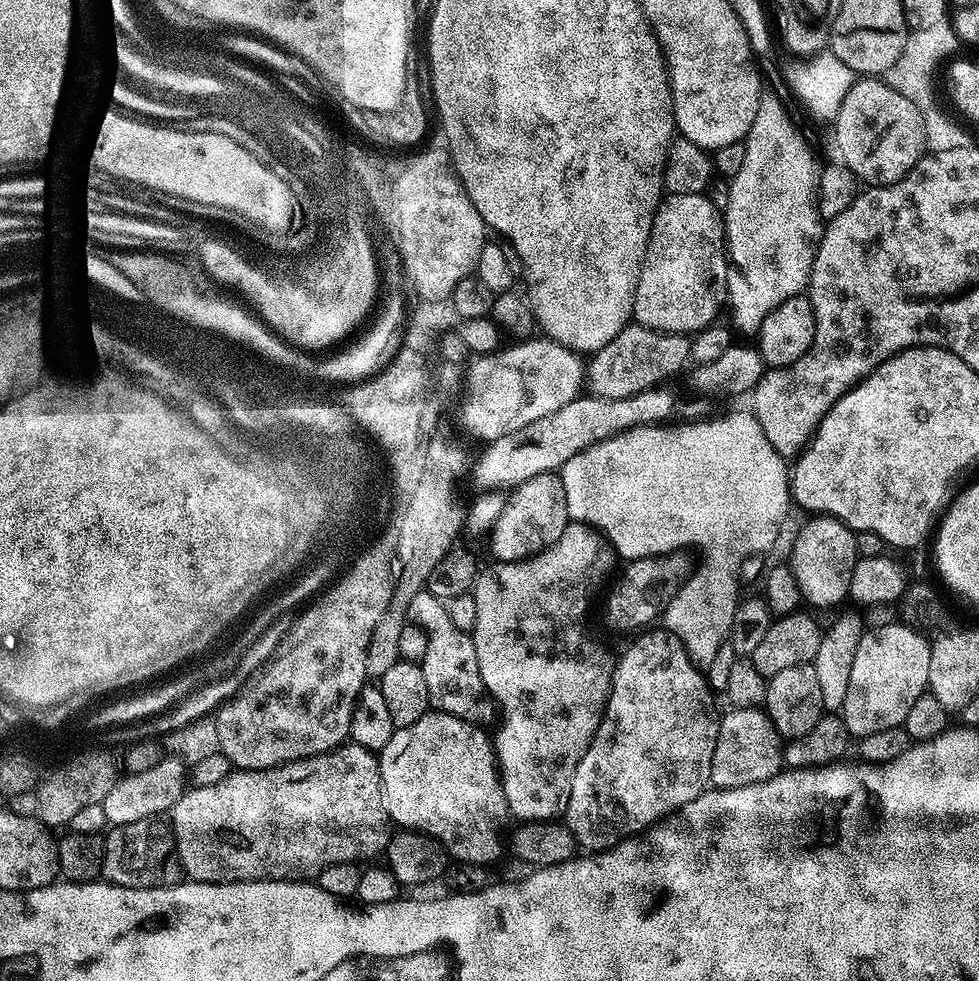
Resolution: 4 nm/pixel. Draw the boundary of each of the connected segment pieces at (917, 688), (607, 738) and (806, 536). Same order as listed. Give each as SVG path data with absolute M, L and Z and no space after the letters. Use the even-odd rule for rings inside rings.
M903 622L884 624L881 628L869 627L865 631L854 654L854 666L850 666L850 687L846 689L846 702L842 709L842 719L849 737L878 734L878 730L890 730L903 725L906 714L910 714L910 706L914 706L914 702L918 702L918 698L925 695L931 653L929 637L923 631L917 631Z
M667 630L652 631L641 631L633 639L637 640L615 661L612 670L612 688L608 691L608 703L604 705L604 714L600 718L600 725L590 746L584 751L574 770L570 798L562 820L574 834L577 845L589 853L604 852L608 848L613 848L618 842L627 840L629 836L638 836L641 832L647 832L652 825L669 816L671 812L676 812L682 806L686 806L686 802L694 802L694 798L701 796L710 784L710 762L714 758L714 746L718 742L718 730L720 729L718 711L716 712L715 706L712 705L714 692L709 688L705 673L697 667L674 633Z
M815 515L808 518L808 521L800 528L800 533L796 536L796 541L792 544L792 560L790 567L794 578L798 578L798 590L805 601L813 604L811 607L832 608L835 604L840 604L843 600L849 599L850 578L856 565L858 557L856 555L856 533L848 528L840 520L833 519L832 516Z

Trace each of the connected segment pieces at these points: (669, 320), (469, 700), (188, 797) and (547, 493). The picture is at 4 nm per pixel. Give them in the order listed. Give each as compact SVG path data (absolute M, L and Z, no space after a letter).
M668 194L661 199L650 230L644 262L640 265L640 277L632 303L632 320L643 328L653 328L659 332L695 334L709 327L719 317L716 315L719 314L720 307L725 307L730 279L726 225L721 209L716 209L708 198L704 194Z
M427 590L418 591L408 603L407 619L428 631L426 658L422 662L422 667L429 705L435 711L445 712L454 718L462 718L471 724L488 726L495 716L497 719L498 705L488 695L482 682L482 674L478 670L478 654L474 654L472 637L469 633L458 630L454 622L450 622L447 603L437 599Z
M346 742L333 752L322 756L311 756L305 760L295 760L278 768L263 768L262 770L234 770L222 780L214 782L214 786L192 786L185 791L182 798L172 807L170 813L172 837L176 840L176 858L183 875L189 881L201 884L235 884L242 880L295 880L297 882L315 881L316 875L326 866L338 862L368 862L371 856L376 856L388 847L390 821L388 812L382 802L380 786L380 762L377 753L366 750L362 746Z
M551 472L538 474L519 485L509 495L508 504L502 510L496 525L492 527L490 537L495 559L501 564L524 562L558 542L568 523L570 521L566 510L564 487L559 475Z

